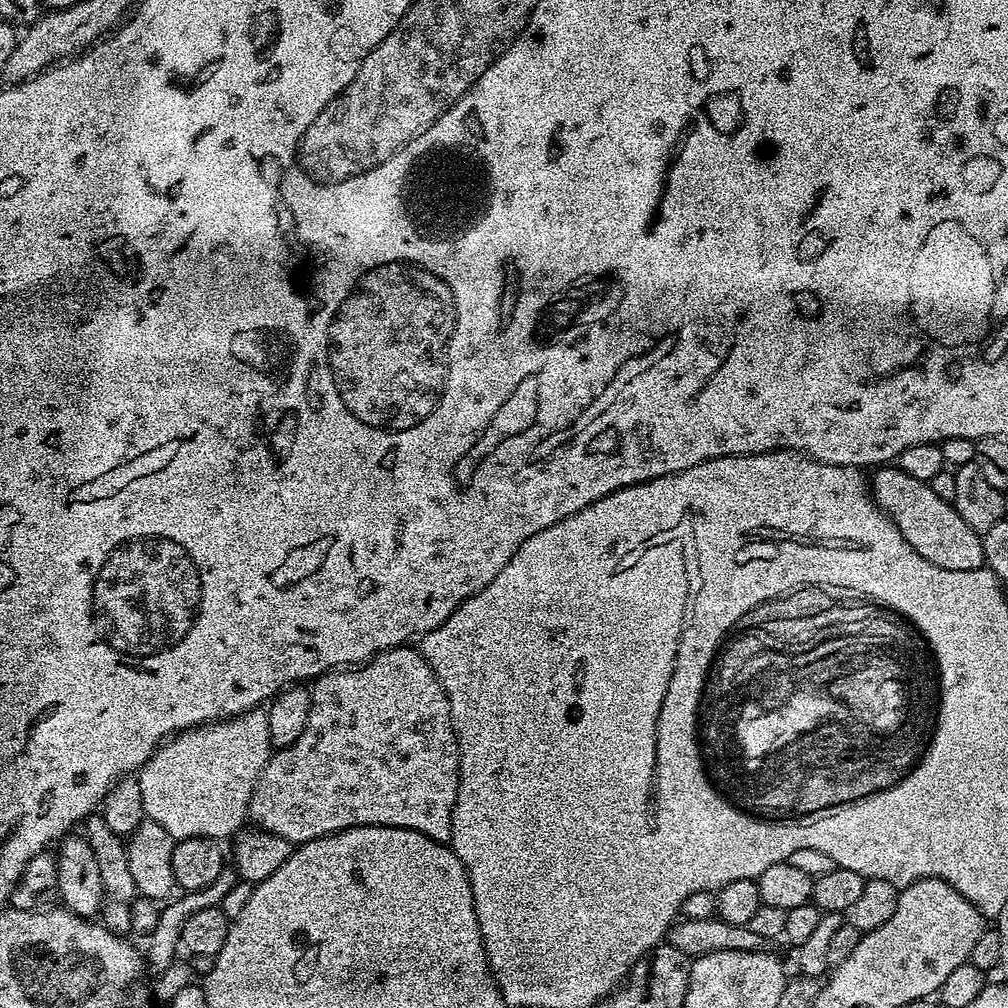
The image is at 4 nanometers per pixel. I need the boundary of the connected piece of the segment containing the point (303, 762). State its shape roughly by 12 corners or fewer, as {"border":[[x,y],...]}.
{"border":[[412,646],[311,685],[251,823],[452,839],[460,743]]}

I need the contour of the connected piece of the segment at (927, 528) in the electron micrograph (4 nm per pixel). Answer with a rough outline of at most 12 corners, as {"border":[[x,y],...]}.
{"border":[[898,466],[872,499],[934,566],[985,567],[981,533]]}

